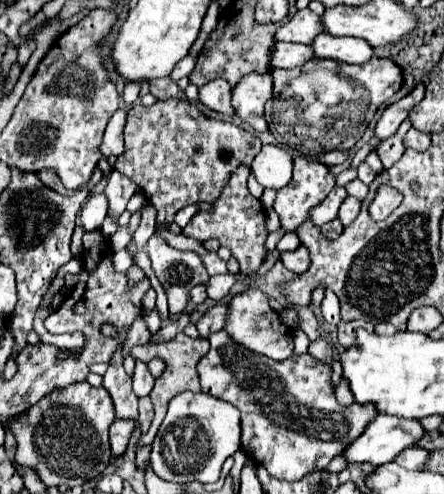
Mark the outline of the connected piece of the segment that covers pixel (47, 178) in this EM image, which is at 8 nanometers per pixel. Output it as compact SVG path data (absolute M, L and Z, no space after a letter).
M44 169L44 171L40 171L38 175L40 175L40 181L42 181L46 187L52 187L52 191L62 193L62 195L70 195L70 193L74 193L74 191L68 191L68 189L60 183L60 179L56 177L56 173L54 173L54 171Z

